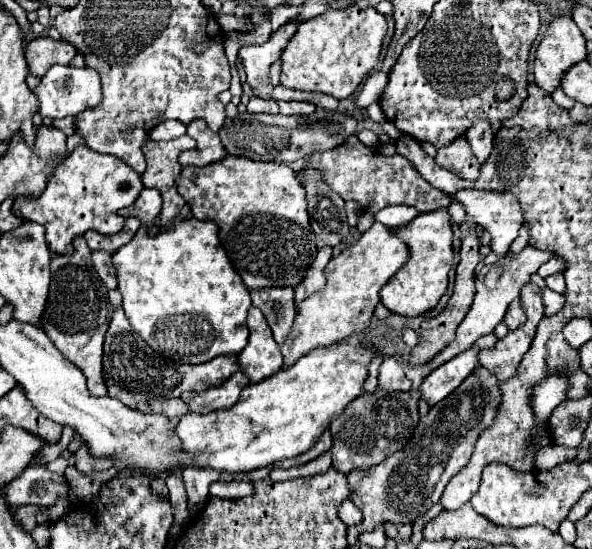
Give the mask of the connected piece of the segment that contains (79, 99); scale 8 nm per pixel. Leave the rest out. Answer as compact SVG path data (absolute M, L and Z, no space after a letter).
M54 66L50 68L42 78L40 84L34 88L34 94L38 98L38 112L42 118L66 118L76 116L84 112L86 108L92 108L100 104L102 92L100 92L100 76L92 68L72 68L72 66Z

